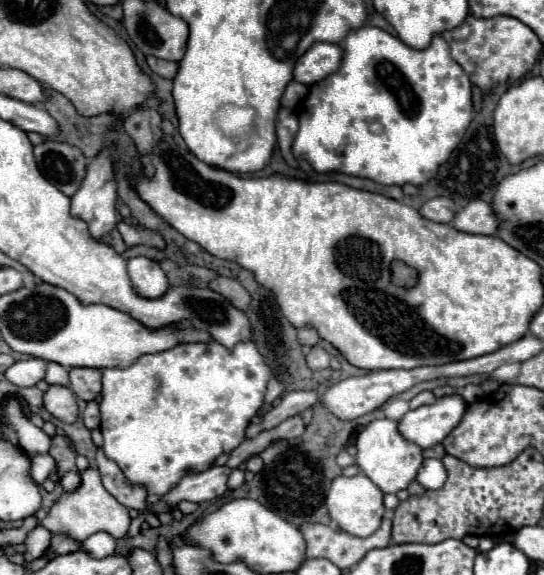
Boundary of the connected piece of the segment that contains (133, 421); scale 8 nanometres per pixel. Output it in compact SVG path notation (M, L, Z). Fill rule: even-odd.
M218 342L212 344L180 344L176 348L146 354L128 368L102 370L102 436L104 454L114 460L130 484L146 488L148 512L164 514L174 506L164 502L164 494L180 482L180 478L208 470L214 460L240 446L244 430L264 404L270 366L256 350L254 342L240 342L234 350L226 350Z

